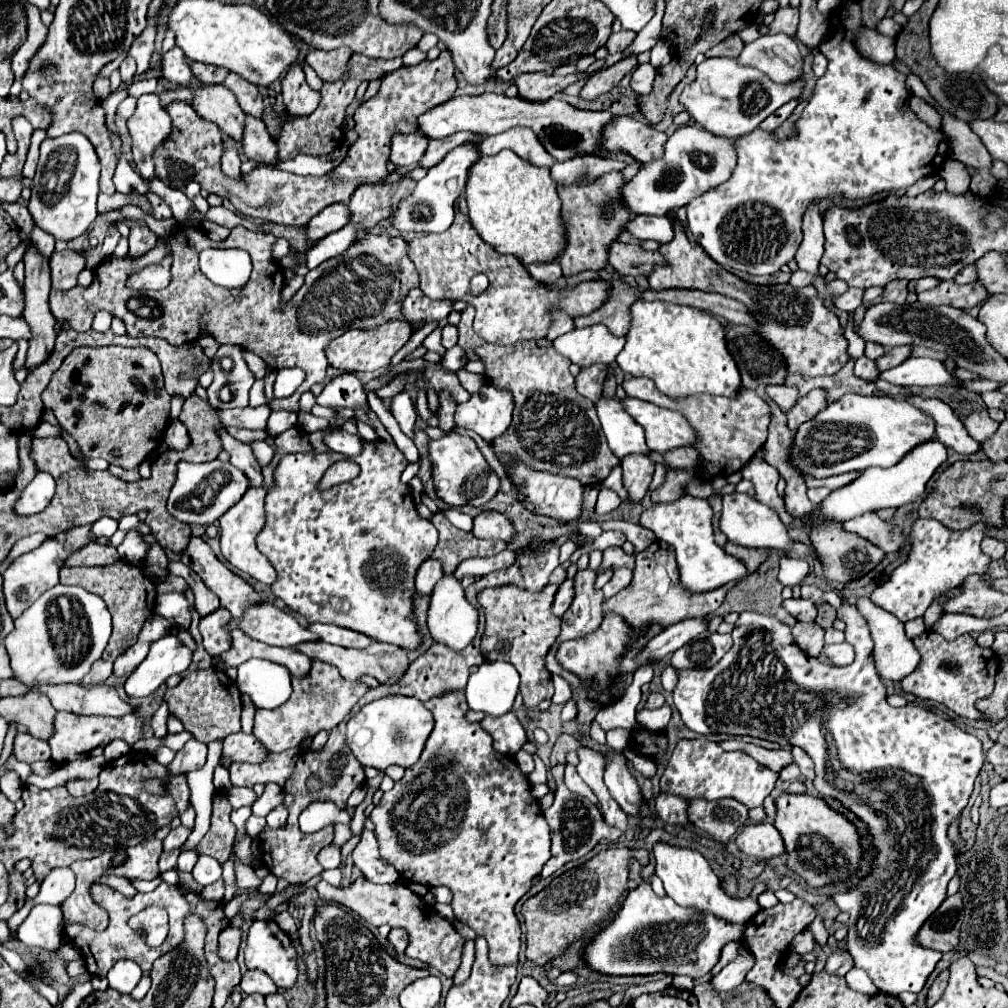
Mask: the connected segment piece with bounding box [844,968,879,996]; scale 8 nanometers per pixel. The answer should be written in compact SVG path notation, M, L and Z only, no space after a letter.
M853 968L853 970L849 970L847 976L844 977L845 980L847 980L847 984L849 984L853 990L859 990L859 992L869 994L869 996L873 996L873 994L879 992L877 986L873 984L873 980L867 976L867 972L861 970L861 968Z

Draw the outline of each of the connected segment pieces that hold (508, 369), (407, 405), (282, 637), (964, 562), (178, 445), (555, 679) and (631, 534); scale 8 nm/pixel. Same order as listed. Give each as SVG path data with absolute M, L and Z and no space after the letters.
M473 306L461 312L459 346L469 360L483 360L485 380L515 396L513 422L503 436L491 444L497 454L521 456L531 468L541 468L557 476L577 478L583 486L601 484L609 472L619 466L619 458L607 446L605 434L597 420L595 404L575 390L575 378L569 372L569 358L555 352L551 340L521 340L513 346L493 346L473 332Z
M401 392L401 394L397 394L397 396L393 398L391 414L393 414L395 420L399 422L401 430L403 430L409 438L413 438L413 426L415 426L417 414L415 414L415 408L413 408L413 404L411 404L411 398L409 398L405 392Z
M263 602L261 606L249 606L243 620L239 620L239 628L259 642L281 648L295 648L301 642L321 640L321 636L303 628L291 614L269 602Z
M917 520L911 528L911 552L909 558L881 584L873 594L871 602L893 614L903 624L925 614L929 604L939 596L959 588L969 574L987 574L991 558L981 552L981 540L987 526L975 524L975 528L949 532L937 520Z
M171 420L165 430L165 442L173 450L181 450L189 446L189 434L185 432L185 426L179 420Z
M551 674L551 680L555 691L551 699L552 703L565 704L572 698L572 691L569 683L563 677L556 674Z
M611 520L611 522L601 522L601 528L603 528L603 530L619 530L619 532L623 532L623 534L627 536L627 540L635 546L635 554L639 554L639 552L647 550L647 548L655 542L653 532L649 532L649 530L641 528L639 524L621 522L621 520L619 520L619 522Z

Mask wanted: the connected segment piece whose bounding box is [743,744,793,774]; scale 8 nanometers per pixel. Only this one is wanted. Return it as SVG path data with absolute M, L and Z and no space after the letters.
M743 744L743 752L747 752L759 764L767 766L769 770L773 770L777 774L793 762L793 754L789 750L785 750L785 748L781 748L781 750L767 750L767 748L759 748L755 744Z

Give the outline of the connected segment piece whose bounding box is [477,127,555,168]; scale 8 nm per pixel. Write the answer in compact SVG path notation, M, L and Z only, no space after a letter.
M513 127L501 134L489 136L479 144L477 150L479 150L479 156L493 156L505 148L513 150L517 156L537 166L551 168L555 164L555 160L549 156L549 152L545 152L537 136L527 127Z

